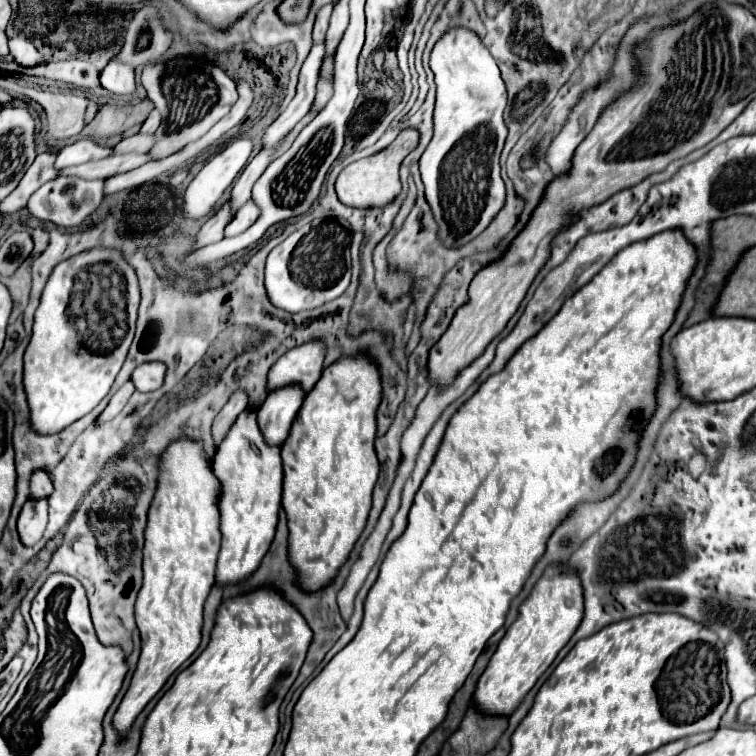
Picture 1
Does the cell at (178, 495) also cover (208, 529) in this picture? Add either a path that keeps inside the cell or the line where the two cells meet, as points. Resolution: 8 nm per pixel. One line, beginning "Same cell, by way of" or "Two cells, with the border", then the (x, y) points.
Same cell, by way of (199, 508)

